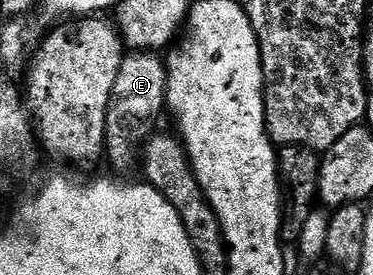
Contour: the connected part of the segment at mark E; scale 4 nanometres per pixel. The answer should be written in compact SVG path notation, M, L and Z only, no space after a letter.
M130 53L123 58L106 114L104 155L118 171L137 164L147 139L155 134L154 118L166 107L166 64L158 53Z

